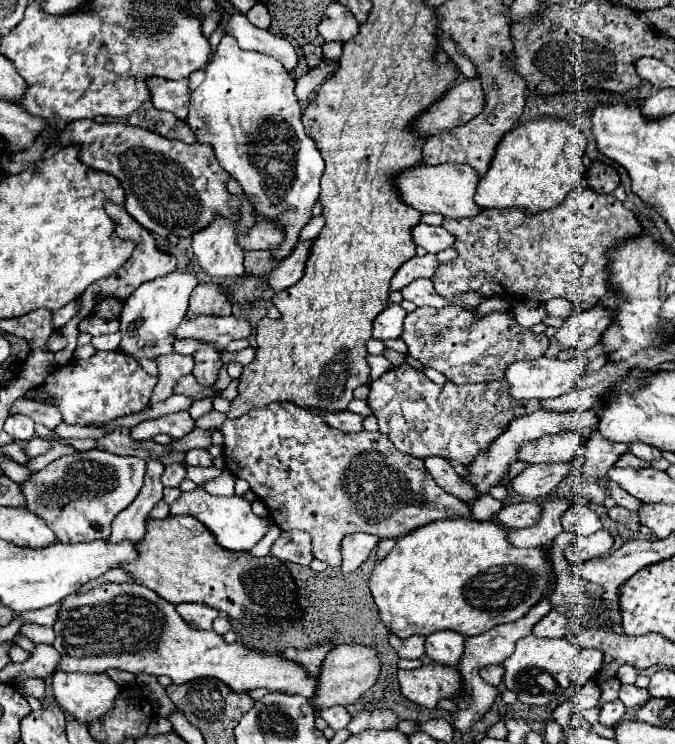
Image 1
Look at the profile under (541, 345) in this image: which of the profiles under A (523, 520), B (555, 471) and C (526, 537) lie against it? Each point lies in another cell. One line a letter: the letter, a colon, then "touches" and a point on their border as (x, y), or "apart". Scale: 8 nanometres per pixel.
A: apart
B: apart
C: apart

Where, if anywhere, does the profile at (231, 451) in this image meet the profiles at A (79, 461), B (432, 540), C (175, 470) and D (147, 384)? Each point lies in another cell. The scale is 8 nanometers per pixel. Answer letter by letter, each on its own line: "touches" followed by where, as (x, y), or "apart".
A: apart
B: touches (435, 520)
C: apart
D: apart

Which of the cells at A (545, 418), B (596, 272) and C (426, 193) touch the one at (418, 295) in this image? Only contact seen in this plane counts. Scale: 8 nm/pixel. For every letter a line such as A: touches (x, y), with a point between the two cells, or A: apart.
A: apart
B: touches (438, 291)
C: apart

